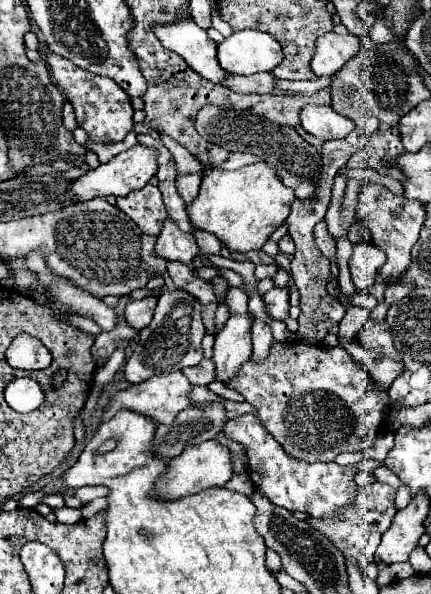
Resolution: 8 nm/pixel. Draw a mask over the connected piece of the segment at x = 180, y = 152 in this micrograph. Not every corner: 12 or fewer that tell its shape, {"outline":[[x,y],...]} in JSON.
{"outline":[[169,135],[159,137],[175,157],[177,173],[205,171],[205,167],[189,155],[185,147]]}

